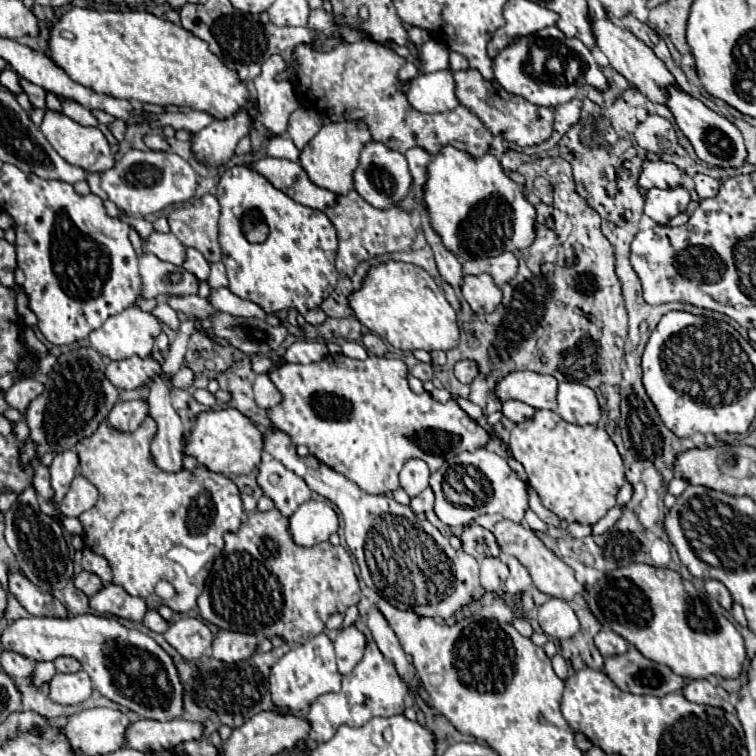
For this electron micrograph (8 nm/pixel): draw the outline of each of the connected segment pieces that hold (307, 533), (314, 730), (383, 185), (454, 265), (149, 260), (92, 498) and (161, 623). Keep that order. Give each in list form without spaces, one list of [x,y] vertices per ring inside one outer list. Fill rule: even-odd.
[[[308,500],[290,518],[290,536],[298,546],[314,546],[338,530],[338,516],[326,502]]]
[[[376,642],[366,644],[364,658],[358,666],[342,678],[342,690],[338,694],[322,694],[314,706],[310,706],[306,714],[306,722],[310,724],[310,740],[326,742],[330,740],[338,726],[364,726],[374,716],[396,716],[404,712],[404,696],[408,694],[408,686],[398,676],[394,666],[382,656]]]
[[[370,140],[362,152],[360,152],[360,164],[354,170],[354,190],[372,206],[376,208],[390,208],[394,204],[398,204],[410,188],[412,176],[408,170],[408,162],[404,158],[404,154],[390,150],[388,146],[384,146],[382,142],[374,142]]]
[[[422,210],[422,224],[424,224],[424,234],[426,234],[426,240],[430,242],[432,250],[434,250],[434,256],[436,256],[436,264],[438,264],[438,270],[440,270],[440,276],[454,288],[458,290],[460,284],[462,284],[462,264],[456,260],[456,256],[446,250],[440,242],[440,238],[434,234],[432,226],[430,226],[430,220],[426,218],[426,212]]]
[[[144,252],[140,256],[140,276],[142,276],[142,288],[138,296],[144,300],[154,300],[160,294],[190,296],[198,292],[198,280],[194,278],[194,274],[190,274],[182,266],[162,262],[150,252]]]
[[[78,474],[58,508],[64,516],[80,516],[82,512],[90,510],[96,504],[96,500],[98,500],[98,488]]]
[[[148,610],[146,612],[146,618],[144,618],[144,624],[150,628],[150,630],[154,630],[154,632],[164,632],[166,630],[166,626],[168,626],[168,622],[156,612],[156,610]]]

